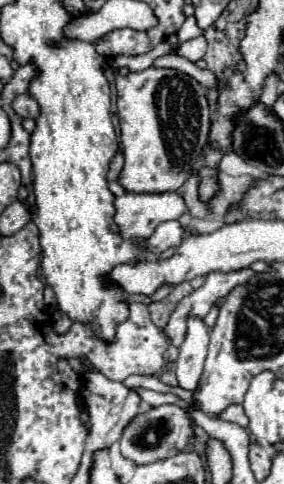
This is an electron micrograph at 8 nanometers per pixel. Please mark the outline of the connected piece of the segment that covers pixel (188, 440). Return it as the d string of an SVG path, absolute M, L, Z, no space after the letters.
M164 404L164 406L156 406L150 408L142 414L138 414L122 432L120 436L120 454L126 460L132 460L138 466L144 464L152 464L164 458L170 458L182 450L186 450L192 442L194 442L194 428L192 428L192 418L190 414L176 406L176 404Z

